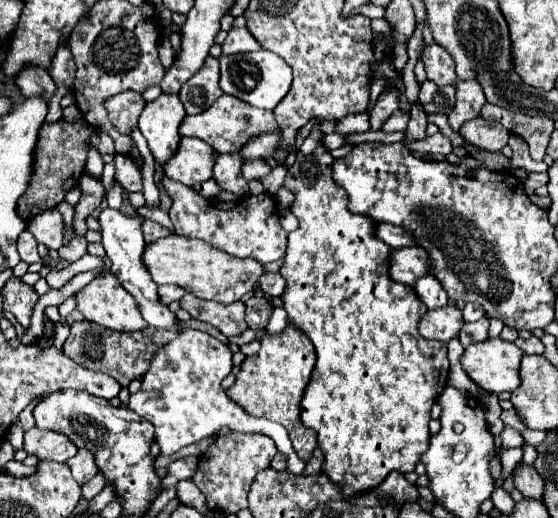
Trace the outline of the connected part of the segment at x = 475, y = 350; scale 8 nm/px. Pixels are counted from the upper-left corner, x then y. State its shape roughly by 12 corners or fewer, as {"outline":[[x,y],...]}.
{"outline":[[501,338],[467,346],[461,366],[485,392],[513,392],[523,352]]}

